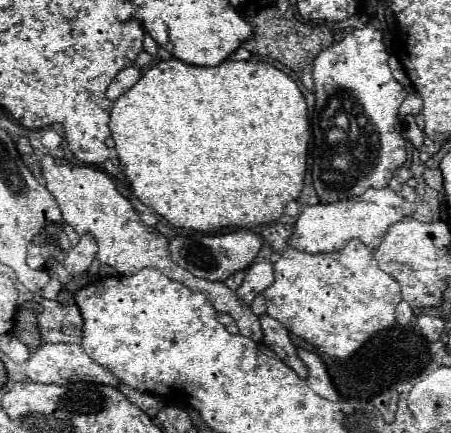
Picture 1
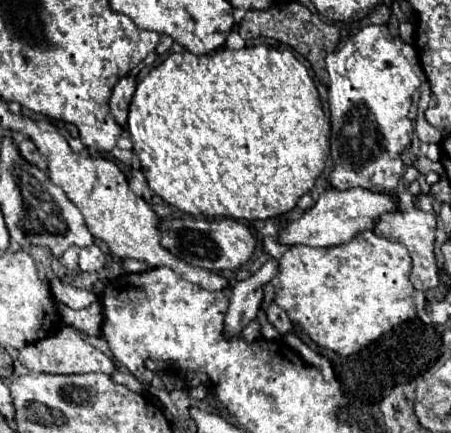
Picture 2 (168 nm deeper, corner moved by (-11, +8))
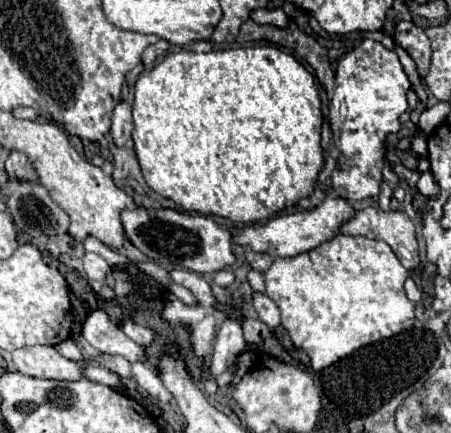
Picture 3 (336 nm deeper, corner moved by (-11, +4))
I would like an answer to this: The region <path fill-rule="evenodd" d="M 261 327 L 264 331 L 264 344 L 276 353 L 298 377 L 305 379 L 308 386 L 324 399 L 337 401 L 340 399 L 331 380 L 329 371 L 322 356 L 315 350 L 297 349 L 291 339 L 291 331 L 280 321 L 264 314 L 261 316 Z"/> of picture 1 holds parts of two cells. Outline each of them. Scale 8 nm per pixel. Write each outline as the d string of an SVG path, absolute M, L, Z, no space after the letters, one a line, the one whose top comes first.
M268 314L261 316L261 327L264 331L264 344L276 353L277 357L280 357L280 360L284 361L298 377L307 380L308 367L298 355L291 339L291 331Z
M297 349L298 355L308 367L308 386L316 394L321 395L324 399L337 401L340 399L339 393L336 390L331 380L329 371L322 356L315 350Z

